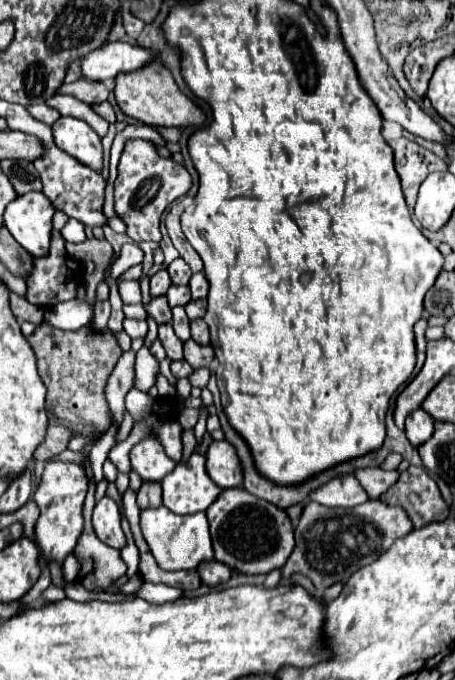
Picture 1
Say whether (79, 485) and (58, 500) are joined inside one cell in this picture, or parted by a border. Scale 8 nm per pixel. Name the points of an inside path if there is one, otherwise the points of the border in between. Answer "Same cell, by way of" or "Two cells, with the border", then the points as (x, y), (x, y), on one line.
Same cell, by way of (64, 490)

